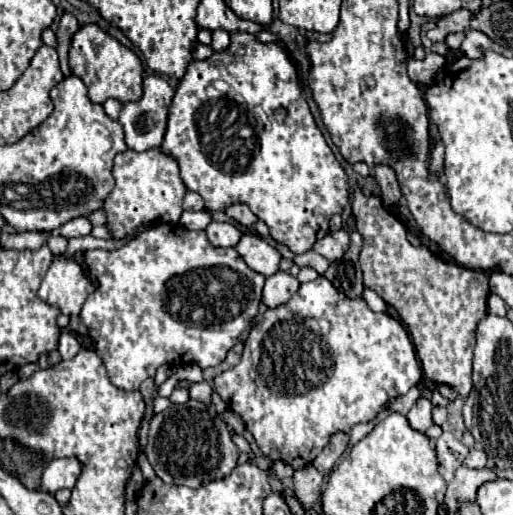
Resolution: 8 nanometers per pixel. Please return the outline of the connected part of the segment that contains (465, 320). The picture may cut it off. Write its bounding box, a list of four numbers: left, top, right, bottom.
[351,188,487,396]

